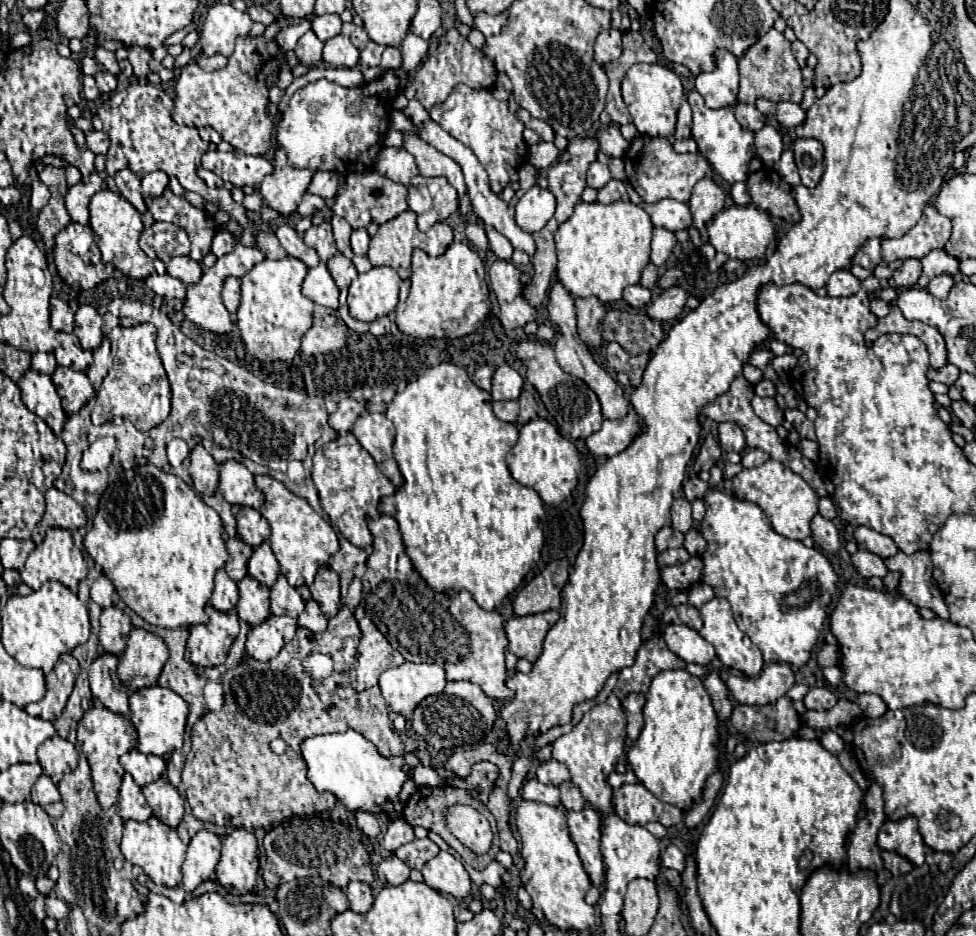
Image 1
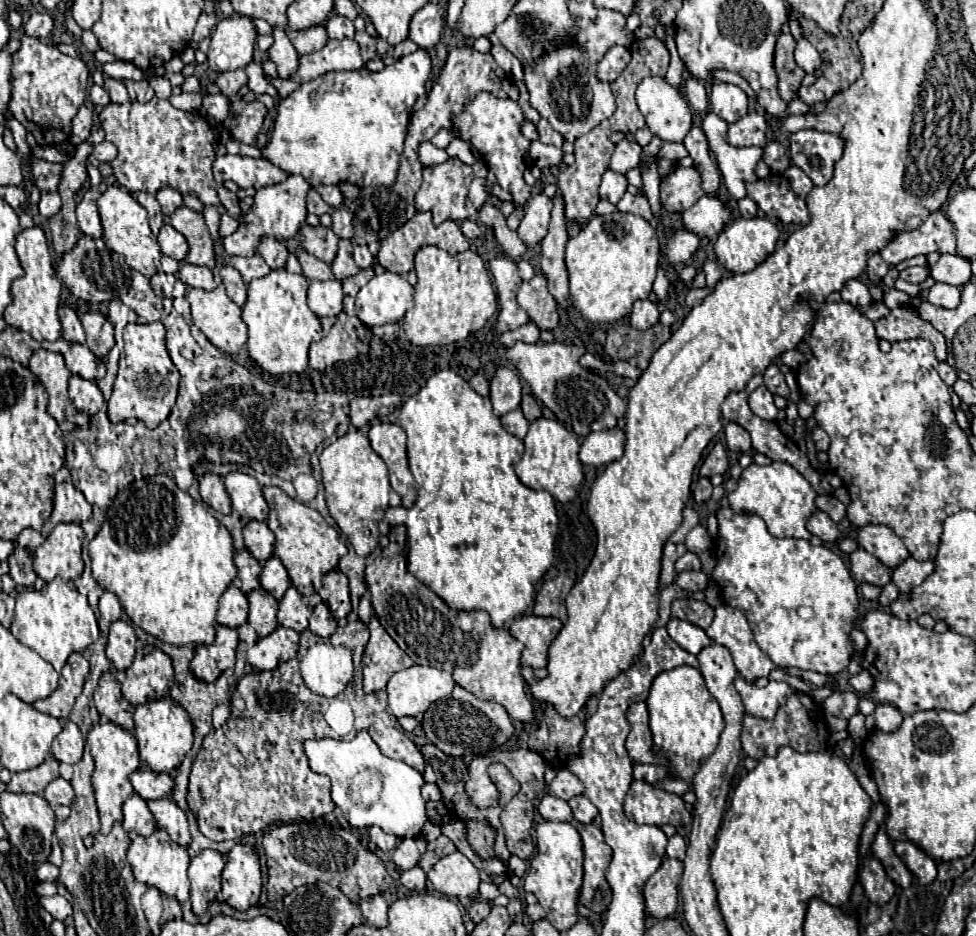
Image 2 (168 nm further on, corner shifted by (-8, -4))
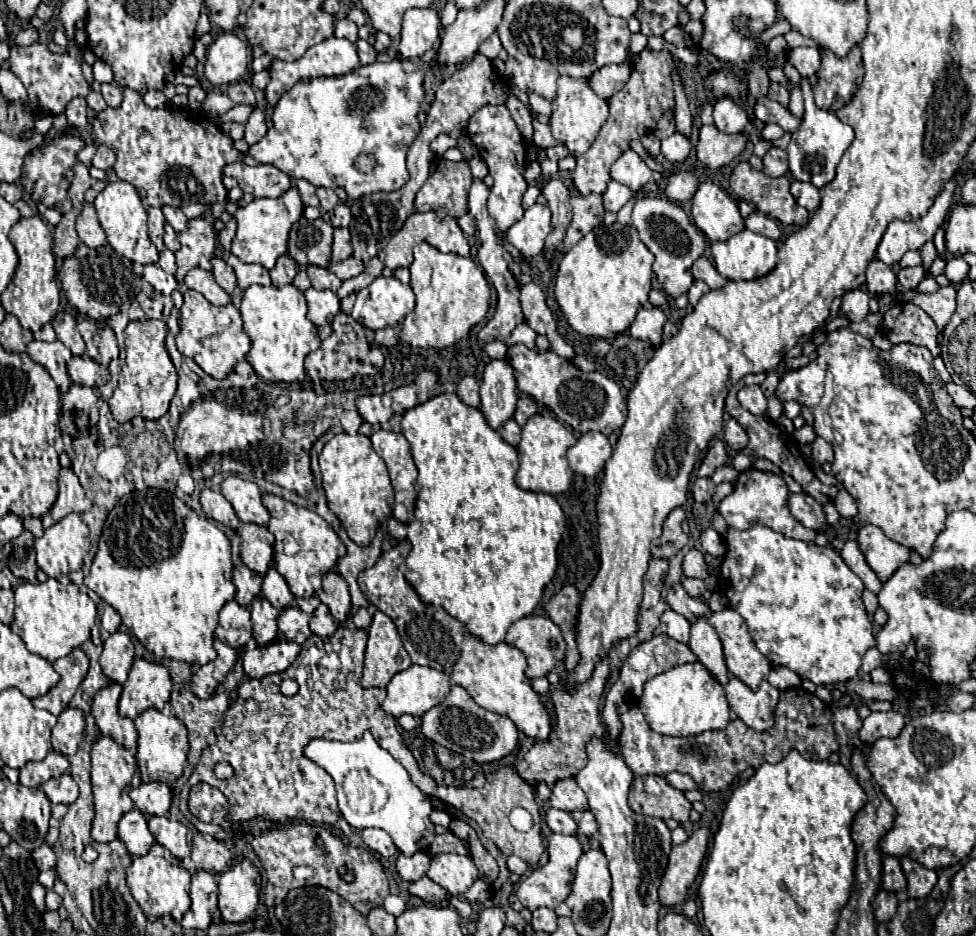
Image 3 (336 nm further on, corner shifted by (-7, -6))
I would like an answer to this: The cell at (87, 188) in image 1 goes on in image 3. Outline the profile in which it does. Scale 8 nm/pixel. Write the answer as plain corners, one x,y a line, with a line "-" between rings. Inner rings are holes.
84,205
78,221
76,221
76,231
78,231
78,237
84,245
88,247
102,247
106,245
106,235
96,219
96,211
94,211
94,205

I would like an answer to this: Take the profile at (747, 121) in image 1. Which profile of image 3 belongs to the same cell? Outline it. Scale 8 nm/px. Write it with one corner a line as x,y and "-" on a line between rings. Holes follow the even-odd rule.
702,125
696,145
696,157
708,169
720,169
728,165
734,157
738,157
744,151
744,147
746,137
742,133
726,135
714,125

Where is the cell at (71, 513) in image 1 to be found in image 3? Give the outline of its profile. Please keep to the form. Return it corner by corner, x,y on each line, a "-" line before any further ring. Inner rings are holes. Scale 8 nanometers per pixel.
62,467
58,475
58,499
50,509
52,519
60,521
70,513
84,513
90,507
92,503
84,497
84,489
80,487
76,473
70,467

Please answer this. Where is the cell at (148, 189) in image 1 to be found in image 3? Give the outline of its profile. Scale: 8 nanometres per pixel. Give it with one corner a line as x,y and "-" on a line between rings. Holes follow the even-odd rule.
164,207
162,211
164,211
166,221
174,227
176,233
182,233
188,227
188,219
186,219
186,215
180,209
176,209
176,207

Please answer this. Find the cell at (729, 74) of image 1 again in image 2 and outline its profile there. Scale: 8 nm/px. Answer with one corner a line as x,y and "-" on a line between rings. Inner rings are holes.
715,83
709,95
711,111
717,113
723,121
733,123
747,113
747,95
741,87
731,83

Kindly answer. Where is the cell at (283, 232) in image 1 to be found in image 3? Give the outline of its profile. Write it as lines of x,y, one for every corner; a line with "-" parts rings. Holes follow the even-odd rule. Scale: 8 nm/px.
308,265
308,277
312,281
312,287
314,289
330,289
330,291
338,291
342,281
332,275
328,269
322,269
322,267
314,267
314,265

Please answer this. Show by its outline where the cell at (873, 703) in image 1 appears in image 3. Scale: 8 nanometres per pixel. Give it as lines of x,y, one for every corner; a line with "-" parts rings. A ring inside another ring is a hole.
886,711
886,713
870,713
864,719
864,727
860,729
860,739
864,743
874,743
880,737
898,737
904,729
904,713

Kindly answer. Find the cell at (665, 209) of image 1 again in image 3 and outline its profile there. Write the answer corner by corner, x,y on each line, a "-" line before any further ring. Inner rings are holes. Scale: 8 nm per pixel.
712,181
698,187
692,203
692,217
696,227
710,241
728,241
728,237
744,229
738,203

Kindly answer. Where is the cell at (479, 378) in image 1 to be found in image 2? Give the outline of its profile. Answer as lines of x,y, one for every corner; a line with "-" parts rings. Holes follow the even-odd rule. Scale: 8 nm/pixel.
475,375
475,377
471,377
471,387
479,393
479,395
483,395
483,397
487,397
489,395
489,381
485,379
485,375

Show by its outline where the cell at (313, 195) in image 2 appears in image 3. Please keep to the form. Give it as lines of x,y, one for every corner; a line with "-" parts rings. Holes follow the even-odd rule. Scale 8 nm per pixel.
296,179
296,189
302,197
302,203
304,205
314,205
318,207
318,197
316,197
316,187
304,179

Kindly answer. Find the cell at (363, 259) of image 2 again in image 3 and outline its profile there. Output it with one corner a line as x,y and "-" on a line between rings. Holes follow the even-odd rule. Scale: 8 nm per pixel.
348,257
348,259
340,261
340,263
330,263
328,271
334,273
336,277
340,277
342,281
346,281
346,279
352,279
352,277
360,275
364,271
364,265
362,265
362,261
354,259
354,257

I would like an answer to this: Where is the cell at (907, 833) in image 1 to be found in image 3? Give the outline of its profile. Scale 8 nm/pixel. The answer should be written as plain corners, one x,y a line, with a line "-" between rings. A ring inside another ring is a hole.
902,857
900,863
904,869
906,881
908,881
908,897
912,897
912,899
926,897
936,885
936,871
930,871
908,857

